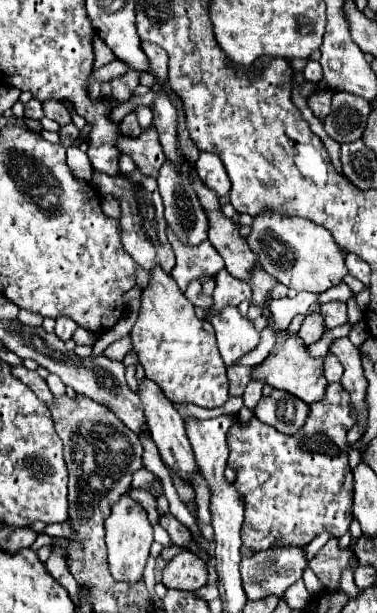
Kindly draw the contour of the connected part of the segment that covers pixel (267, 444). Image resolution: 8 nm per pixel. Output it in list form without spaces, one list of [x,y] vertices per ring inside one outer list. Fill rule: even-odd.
[[[341,383],[327,385],[325,397],[311,405],[305,425],[295,435],[279,433],[275,427],[261,423],[257,417],[249,423],[241,423],[237,417],[233,419],[227,433],[227,467],[235,471],[237,479],[233,487],[245,503],[245,521],[241,529],[243,545],[253,551],[287,545],[305,547],[323,531],[329,531],[333,537],[343,537],[349,531],[349,523],[353,519],[353,473],[347,461],[349,445],[345,435],[353,425],[355,423],[349,415],[349,393],[341,387]]]

